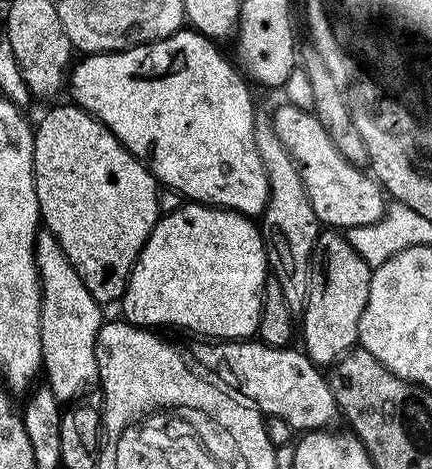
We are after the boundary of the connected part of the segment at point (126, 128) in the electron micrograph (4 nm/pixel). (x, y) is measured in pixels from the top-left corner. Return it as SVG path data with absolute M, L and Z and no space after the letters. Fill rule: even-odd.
M183 28L172 36L161 38L158 42L145 42L143 46L130 46L127 50L115 50L113 54L86 54L83 62L73 63L68 75L68 90L69 93L74 93L73 101L89 112L92 117L99 118L150 169L151 174L163 187L178 190L183 199L191 203L205 203L207 206L222 207L244 215L260 216L266 211L270 185L268 176L264 172L264 164L260 164L260 152L256 152L254 102L250 99L249 88L246 87L247 79L239 73L235 63L233 61L230 63L214 46L217 45L206 35L198 33L193 28Z

